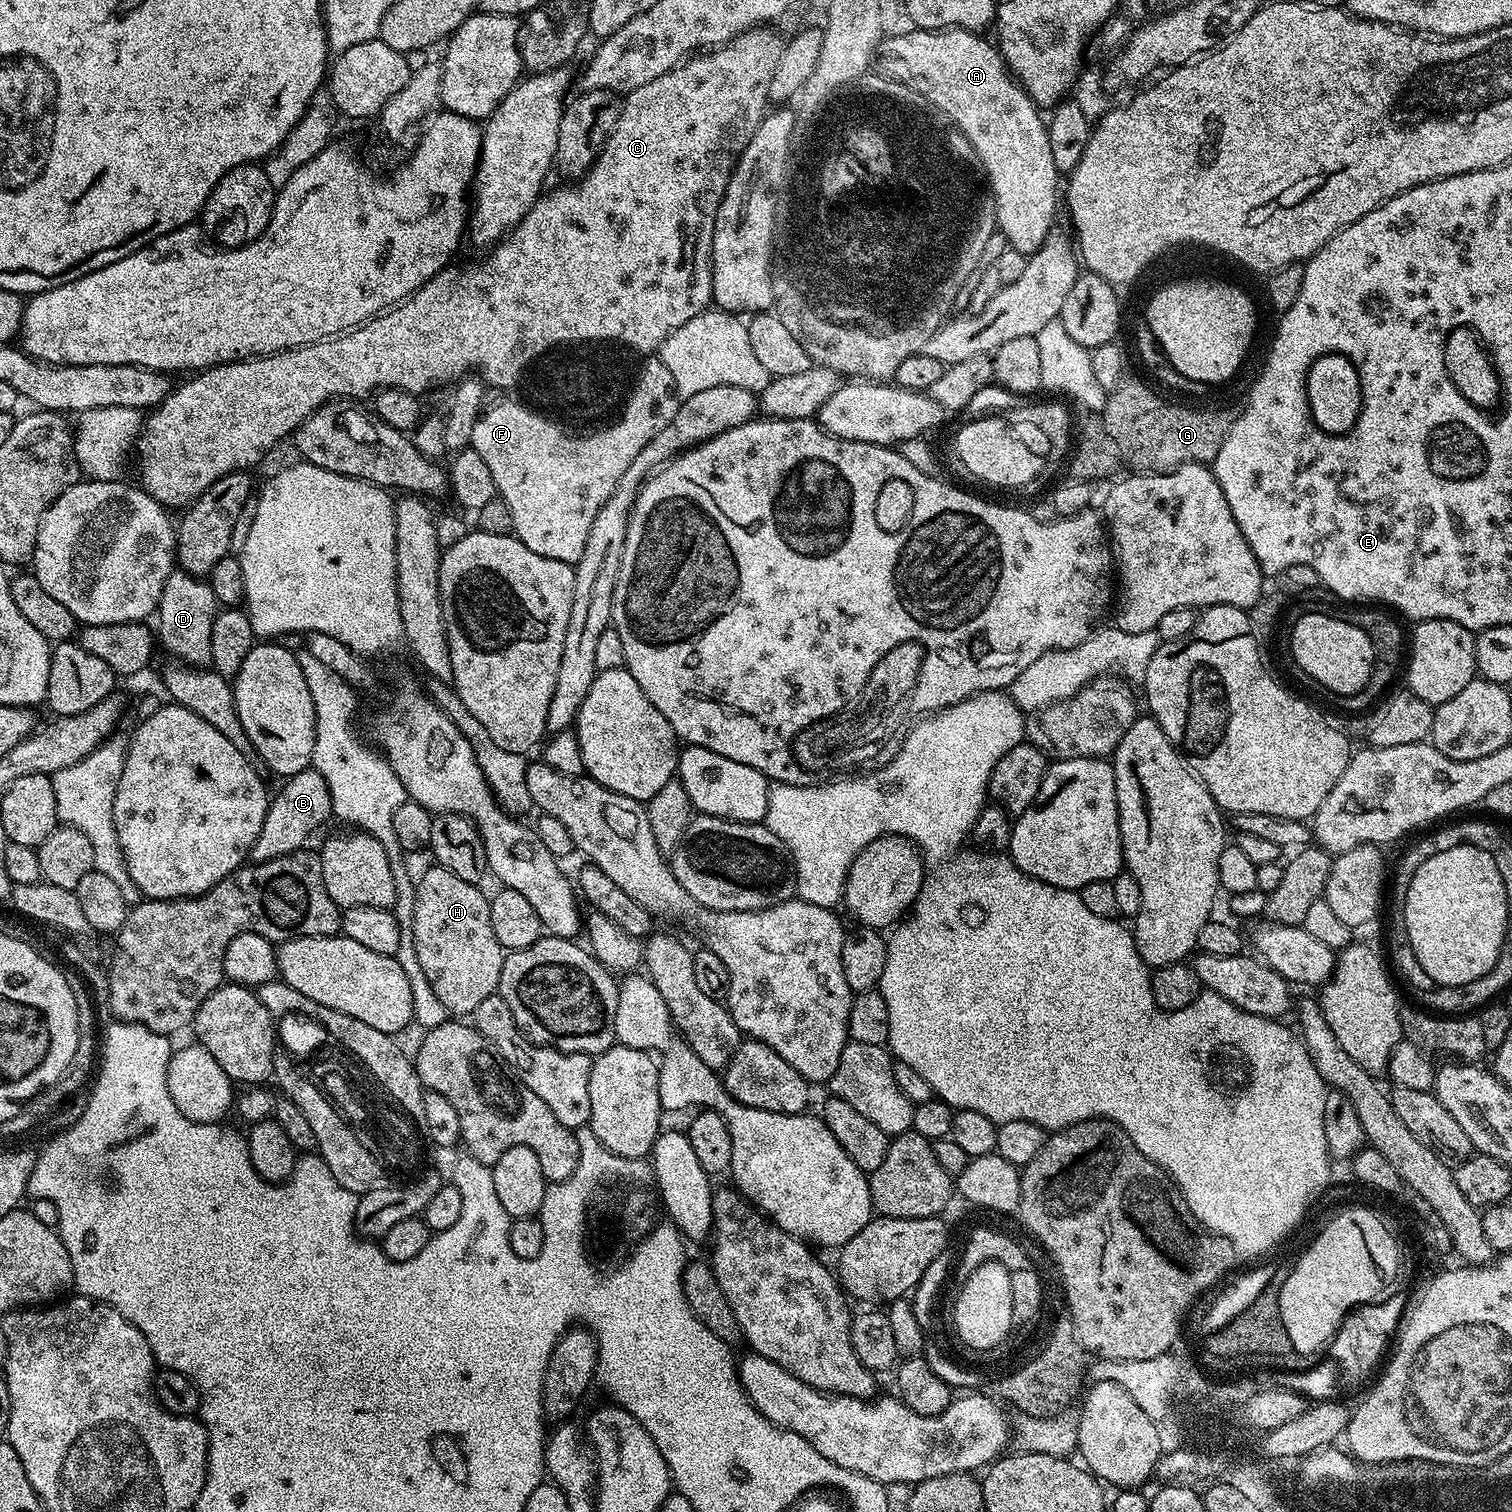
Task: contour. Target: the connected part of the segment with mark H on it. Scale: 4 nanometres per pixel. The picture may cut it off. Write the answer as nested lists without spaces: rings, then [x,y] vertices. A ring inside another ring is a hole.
[[[431,866],[415,881],[414,918],[411,933],[418,966],[438,994],[438,1002],[456,1018],[475,1013],[485,998],[497,995],[506,949],[494,938],[490,926],[489,897],[483,887],[450,874],[450,870]]]

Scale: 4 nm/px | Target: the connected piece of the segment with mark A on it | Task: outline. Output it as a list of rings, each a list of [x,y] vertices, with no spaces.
[[[949,28],[947,30],[917,30],[910,34],[903,34],[897,37],[884,38],[879,44],[878,64],[880,62],[879,71],[883,75],[888,76],[891,80],[914,89],[918,94],[922,94],[934,106],[943,108],[946,115],[953,120],[958,130],[966,136],[973,144],[977,156],[981,160],[981,166],[988,178],[988,184],[992,188],[992,193],[996,198],[997,204],[997,229],[1008,239],[1009,248],[1018,250],[1025,254],[1031,254],[1039,250],[1044,244],[1044,240],[1048,237],[1048,233],[1053,231],[1054,224],[1052,219],[1056,216],[1056,179],[1058,173],[1054,166],[1054,158],[1050,154],[1050,138],[1048,137],[1048,125],[1045,117],[1042,115],[1041,109],[1028,96],[1028,91],[1016,81],[1015,76],[1008,71],[1008,65],[1004,63],[1004,58],[1000,54],[1000,49],[995,43],[992,44],[988,40],[983,40],[983,35],[975,32],[967,32],[965,28]]]

